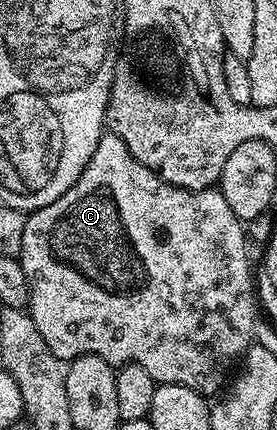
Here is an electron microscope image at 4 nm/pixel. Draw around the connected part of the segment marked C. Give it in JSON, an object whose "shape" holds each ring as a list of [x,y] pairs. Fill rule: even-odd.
{"shape":[[[103,131],[100,142],[80,178],[56,202],[29,213],[24,226],[24,242],[20,242],[18,259],[22,261],[24,278],[28,278],[30,302],[28,311],[32,322],[36,322],[36,330],[40,330],[40,338],[48,342],[48,350],[56,354],[63,362],[75,360],[78,356],[99,356],[104,362],[115,366],[135,364],[144,366],[148,374],[152,374],[155,385],[179,384],[196,390],[207,398],[221,393],[227,383],[225,372],[239,363],[240,357],[254,340],[254,324],[260,316],[260,305],[256,299],[256,280],[250,277],[252,264],[246,259],[247,235],[243,221],[232,214],[232,206],[224,198],[217,187],[211,186],[199,192],[189,192],[183,188],[164,182],[155,172],[148,170],[124,146],[124,142],[116,133]]]}

